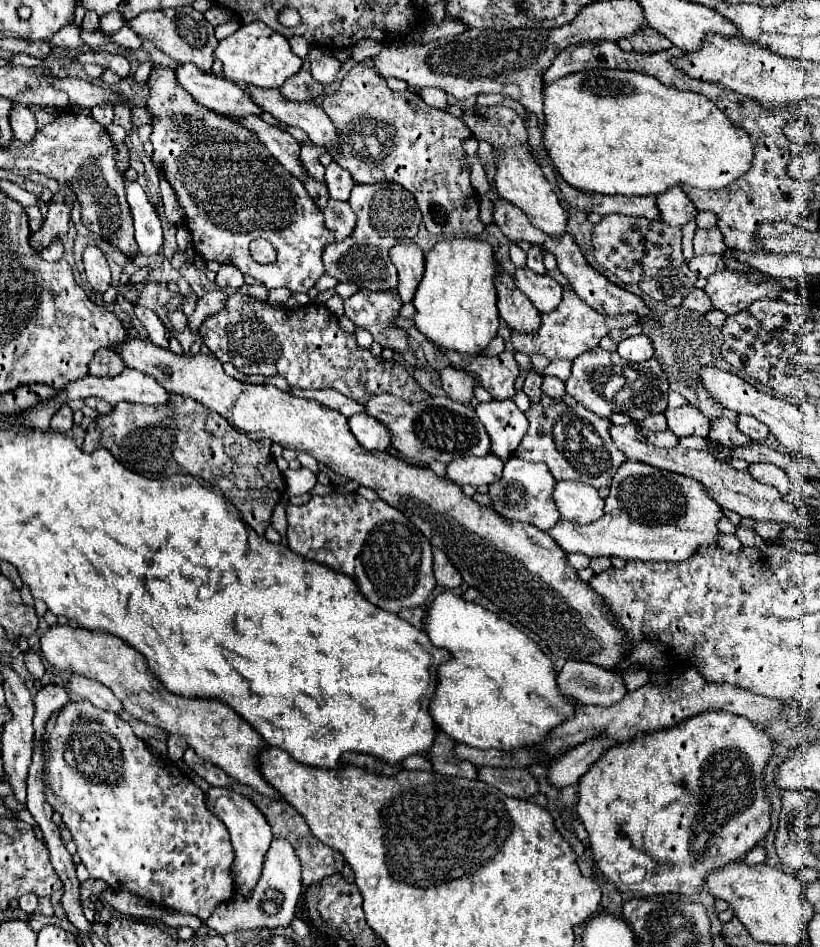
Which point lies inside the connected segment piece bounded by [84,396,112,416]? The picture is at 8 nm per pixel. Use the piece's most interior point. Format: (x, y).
(101, 406)

